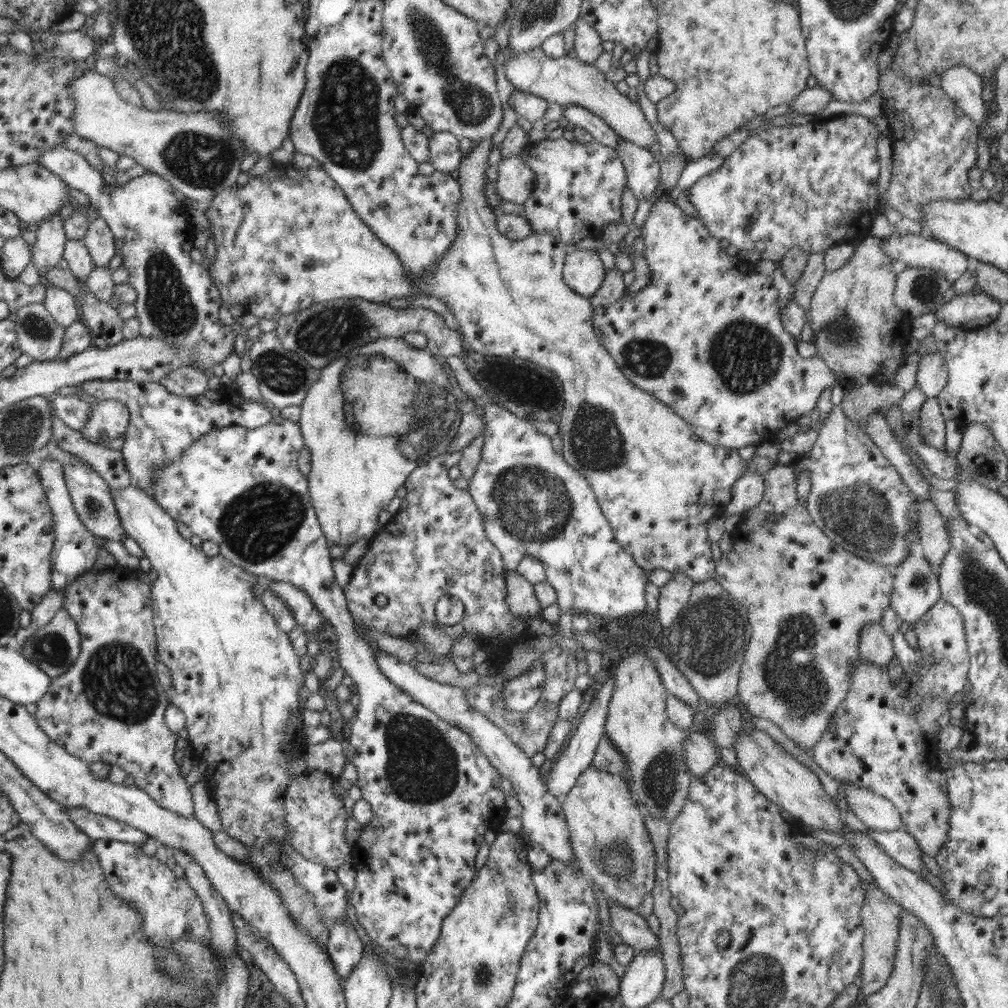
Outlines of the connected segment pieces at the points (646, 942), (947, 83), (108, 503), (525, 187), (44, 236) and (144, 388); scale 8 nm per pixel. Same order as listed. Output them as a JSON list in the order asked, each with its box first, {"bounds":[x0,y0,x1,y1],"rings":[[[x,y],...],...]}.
[{"bounds":[607,901,661,952],"rings":[[[608,901],[607,903],[613,932],[618,934],[623,940],[622,942],[633,946],[638,952],[661,952],[659,938],[650,930],[648,923],[645,923],[645,917],[612,901]]]},{"bounds":[941,66,988,128],"rings":[[[952,66],[941,76],[944,93],[980,128],[988,117],[987,100],[983,98],[984,82],[967,66]]]},{"bounds":[63,463,126,542],"rings":[[[86,463],[64,465],[63,475],[70,497],[72,497],[75,512],[86,529],[95,537],[122,542],[121,539],[125,537],[126,531],[122,529],[122,521],[118,517],[118,510],[116,510],[114,499],[110,495],[110,488],[106,481],[93,467]]]},{"bounds":[495,150,535,204],"rings":[[[524,150],[502,159],[498,165],[498,179],[495,184],[501,199],[524,204],[532,194],[535,187],[535,174],[525,163]]]},{"bounds":[31,212,68,276],"rings":[[[59,212],[53,214],[49,220],[45,220],[43,224],[38,225],[36,238],[36,242],[31,248],[31,261],[41,272],[41,276],[44,276],[62,260],[68,240],[63,223],[60,221]]]},{"bounds":[79,379,272,496],"rings":[[[94,379],[79,386],[88,396],[100,401],[117,400],[123,402],[130,418],[123,434],[123,459],[132,479],[132,486],[154,496],[155,474],[164,465],[178,460],[192,442],[207,432],[223,429],[230,425],[255,429],[267,425],[272,418],[268,404],[248,400],[235,387],[222,386],[208,389],[200,396],[178,396],[168,392],[159,382],[132,382]]]}]

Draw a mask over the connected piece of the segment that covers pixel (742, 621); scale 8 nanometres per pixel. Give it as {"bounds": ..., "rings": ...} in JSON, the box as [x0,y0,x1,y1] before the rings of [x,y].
{"bounds":[658,578,750,708],"rings":[[[712,578],[693,583],[686,606],[671,627],[663,628],[658,647],[664,651],[674,666],[681,670],[699,696],[720,708],[728,703],[738,704],[734,701],[734,696],[738,690],[740,665],[744,660],[744,650],[748,648],[748,640],[750,640],[750,624],[748,624],[746,608]]]}

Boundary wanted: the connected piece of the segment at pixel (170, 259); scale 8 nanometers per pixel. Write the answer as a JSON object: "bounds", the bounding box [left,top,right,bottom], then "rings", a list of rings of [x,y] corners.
{"bounds":[40,144,235,368],"rings":[[[64,144],[46,149],[40,159],[44,168],[59,176],[70,188],[81,190],[88,196],[90,204],[97,208],[114,235],[117,253],[122,256],[122,267],[128,270],[127,284],[136,290],[136,317],[140,323],[140,336],[162,338],[172,348],[179,348],[187,358],[193,358],[192,367],[212,368],[234,353],[235,332],[220,321],[218,310],[221,298],[218,288],[212,283],[210,271],[192,261],[190,249],[194,248],[196,229],[191,222],[189,210],[184,202],[178,201],[173,186],[161,176],[144,172],[122,186],[105,184],[102,171],[92,167],[80,154],[72,152]]]}

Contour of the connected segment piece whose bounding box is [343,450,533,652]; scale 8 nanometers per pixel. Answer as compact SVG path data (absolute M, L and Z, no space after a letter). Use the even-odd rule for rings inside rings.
M461 450L456 452L444 452L438 456L432 457L428 462L422 465L418 465L408 476L407 481L404 483L404 487L408 491L406 497L403 499L403 506L398 509L398 512L393 516L392 521L385 528L380 528L374 537L371 538L369 544L368 552L362 558L361 562L354 566L354 570L351 574L350 581L343 588L345 592L345 597L347 598L347 607L354 617L354 622L356 625L362 625L361 630L366 630L366 632L384 632L384 634L390 634L392 637L404 637L408 638L416 632L416 628L420 628L422 622L426 622L432 626L436 626L438 630L441 630L446 634L446 636L452 638L452 640L457 640L458 637L475 636L478 639L478 643L492 648L494 652L510 652L514 645L522 642L524 638L530 638L533 633L529 630L530 627L525 621L520 621L516 619L515 614L511 614L509 611L508 603L505 601L505 574L506 567L504 567L504 560L502 559L502 554L494 547L490 541L487 540L487 536L484 530L484 520L479 514L479 510L470 494L467 490L459 490L454 486L453 480L448 477L448 470L452 466L456 466L461 459ZM442 596L457 596L464 605L465 616L462 618L461 622L454 624L454 626L444 626L437 620L435 615L435 606L439 598Z

